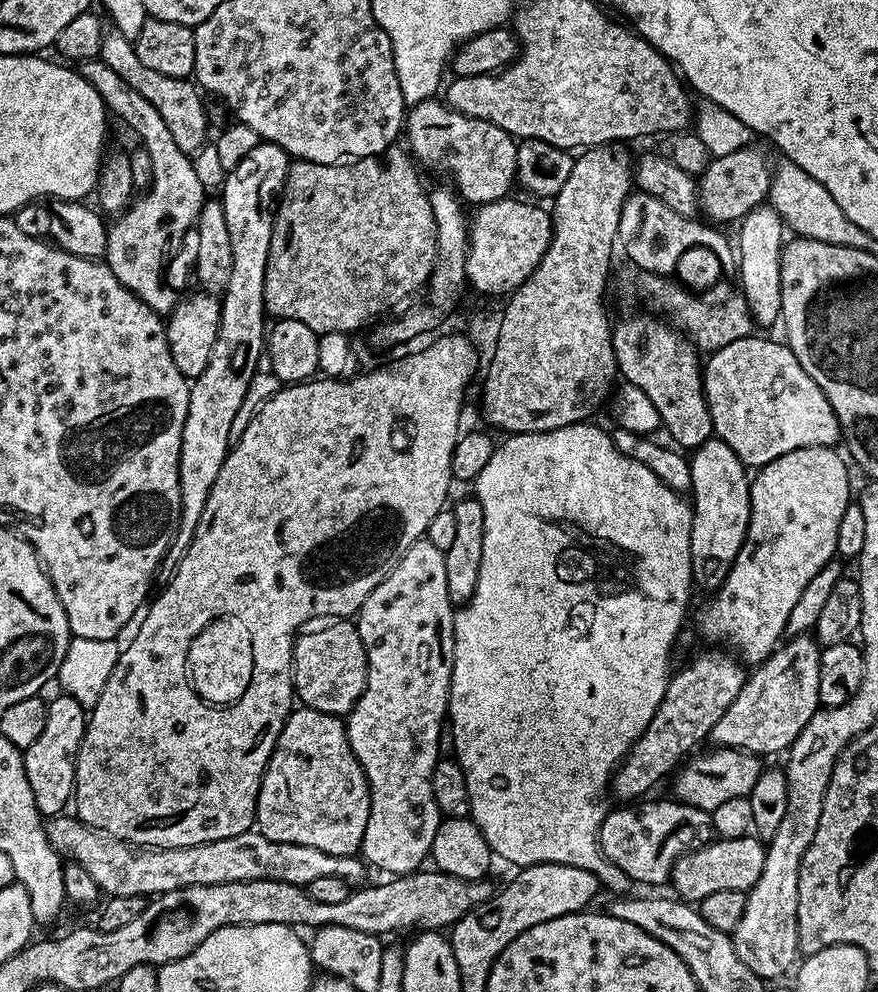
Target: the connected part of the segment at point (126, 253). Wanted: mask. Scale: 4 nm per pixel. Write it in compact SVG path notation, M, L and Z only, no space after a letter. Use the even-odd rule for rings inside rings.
M149 107L135 117L135 128L140 130L142 147L154 162L152 185L143 194L111 221L108 228L106 263L108 269L122 282L122 286L133 292L139 300L146 302L161 314L171 313L178 303L178 295L170 285L164 284L164 271L184 244L184 235L193 231L198 214L206 199L206 189L198 182L192 165L193 157L178 150L174 134L162 122L162 114Z

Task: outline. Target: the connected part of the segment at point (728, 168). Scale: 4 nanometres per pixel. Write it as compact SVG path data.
M756 147L739 148L734 150L734 154L713 158L704 173L698 177L699 211L705 212L709 221L720 226L725 226L731 220L739 222L746 214L750 214L750 210L760 207L768 200L774 168L773 165L768 165L767 154Z

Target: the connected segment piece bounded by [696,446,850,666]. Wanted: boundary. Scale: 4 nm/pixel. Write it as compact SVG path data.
M832 446L795 448L790 454L782 454L782 458L764 465L751 481L752 513L742 550L738 550L738 558L734 558L734 566L730 566L722 586L707 597L704 609L696 616L697 630L712 640L729 644L733 648L729 649L745 665L758 665L776 651L784 636L786 618L790 618L790 609L798 603L802 590L806 590L810 578L833 563L837 555L838 522L842 522L842 514L846 514L850 497L849 465L836 450Z

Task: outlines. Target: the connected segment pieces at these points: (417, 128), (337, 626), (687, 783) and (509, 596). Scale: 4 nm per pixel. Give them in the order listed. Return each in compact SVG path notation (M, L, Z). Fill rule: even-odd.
M429 98L411 105L406 112L406 136L411 155L421 165L436 172L449 172L451 183L461 201L472 206L505 199L517 183L517 141L506 130L461 112L453 112L447 103Z
M336 618L317 632L304 630L292 646L292 683L299 703L331 716L347 717L366 686L368 663L359 627L351 619Z
M719 746L711 750L713 752L704 752L701 756L693 755L674 776L675 799L681 804L701 808L703 812L709 814L718 806L722 806L722 802L730 802L730 798L749 797L762 773L761 757L757 753Z
M592 422L583 424L571 424L562 426L558 430L549 432L518 432L504 438L496 444L494 454L490 454L490 462L482 469L474 481L474 495L482 502L482 514L486 514L486 530L482 542L482 566L478 566L478 586L476 593L468 599L468 603L457 607L452 618L452 629L454 630L454 654L452 655L452 681L450 682L450 694L448 695L447 719L452 724L452 744L456 747L454 753L460 768L465 774L466 786L469 792L469 806L471 808L470 819L477 824L486 838L486 842L492 847L493 853L504 860L509 860L515 866L527 866L529 864L578 864L586 870L596 873L601 885L605 889L613 888L616 894L624 894L628 887L633 887L634 882L622 870L618 870L613 864L605 860L600 853L600 827L604 821L606 805L604 805L604 792L609 791L610 781L614 769L627 757L632 743L650 726L650 718L658 710L662 698L668 689L668 682L672 668L672 647L676 644L676 635L684 624L684 615L688 612L688 595L694 592L692 582L692 559L690 558L690 530L692 529L692 505L681 493L666 486L642 462L624 455L614 446L611 435L607 431L595 428Z

